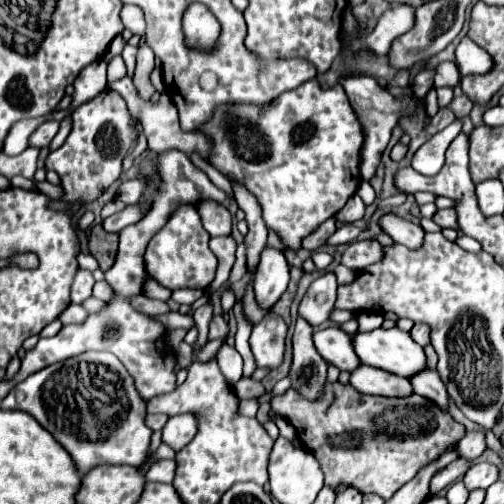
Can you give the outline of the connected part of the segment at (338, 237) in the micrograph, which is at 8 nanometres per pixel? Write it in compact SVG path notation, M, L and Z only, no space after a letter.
M344 224L344 226L340 226L340 228L332 234L332 238L328 240L328 244L338 246L338 244L344 244L344 242L354 242L362 232L364 232L364 228L358 228L358 226L354 226L354 224Z

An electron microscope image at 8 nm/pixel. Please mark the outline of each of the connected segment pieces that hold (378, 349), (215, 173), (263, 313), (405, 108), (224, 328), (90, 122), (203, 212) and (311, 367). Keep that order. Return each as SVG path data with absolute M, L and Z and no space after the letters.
M394 326L390 330L376 328L376 330L364 332L364 334L356 332L354 334L354 350L356 350L358 358L362 360L362 364L382 368L386 372L392 372L392 374L404 376L404 378L414 376L414 372L422 372L422 368L428 368L424 348L418 346L418 342L410 336L410 332L404 332L398 326Z
M198 153L192 154L192 156L190 156L190 159L192 160L192 162L194 162L195 166L198 166L198 168L206 172L210 180L212 180L212 182L214 182L214 184L216 184L218 188L224 190L224 192L228 194L229 198L234 197L230 181L226 177L224 177L218 170L216 170L209 163L204 162L204 160L200 158L200 155Z
M252 282L246 286L246 292L242 296L242 314L252 322L252 324L260 324L268 314L270 310L268 308L258 308L258 302L254 300L254 288L252 288Z
M352 76L352 78L342 78L340 84L344 86L348 100L362 124L362 134L364 134L364 146L360 152L360 172L362 178L368 182L375 175L376 169L380 163L382 152L385 150L390 140L392 130L400 118L414 118L418 108L426 108L426 102L422 98L412 96L392 96L388 90L384 90L374 78L368 76Z
M214 316L212 322L210 322L210 340L218 340L218 338L226 338L230 332L230 326L228 322L222 318L222 316Z
M100 92L92 100L84 102L72 114L72 132L68 134L62 148L54 150L46 158L46 170L54 170L62 178L64 200L82 200L84 204L96 200L110 184L120 178L122 160L136 140L126 102L116 92Z
M202 200L198 204L198 214L202 218L202 226L210 236L224 236L232 230L232 214L222 204L214 204L214 200Z
M298 316L294 336L292 336L292 346L294 346L294 362L292 362L292 388L296 388L302 396L314 400L318 398L318 392L322 390L322 384L326 380L326 360L318 356L314 342L312 342L312 326Z

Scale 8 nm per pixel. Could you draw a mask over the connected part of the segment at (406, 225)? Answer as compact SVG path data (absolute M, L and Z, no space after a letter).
M382 216L380 218L380 226L382 230L394 238L394 242L404 244L408 248L422 248L422 240L424 240L424 230L420 224L402 220L398 216Z

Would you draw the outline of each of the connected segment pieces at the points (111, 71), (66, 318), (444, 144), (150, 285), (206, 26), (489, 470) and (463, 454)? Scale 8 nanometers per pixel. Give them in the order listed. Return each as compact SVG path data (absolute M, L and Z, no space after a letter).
M114 56L108 62L108 80L118 80L122 76L126 76L126 66L124 62L120 62L120 56Z
M70 304L58 318L62 324L82 324L88 318L88 312L82 306Z
M454 120L448 128L444 128L436 136L432 136L426 144L422 144L416 150L416 154L412 158L412 168L424 176L438 174L438 170L444 166L444 152L448 148L448 144L458 136L460 130L462 130L462 122Z
M146 274L142 294L144 294L146 298L154 298L154 300L162 300L162 302L166 302L166 300L170 298L170 294L172 294L172 292L170 292L168 288L164 288L162 284L156 284L156 280L152 280L152 276L150 276L150 274Z
M190 4L182 22L184 22L186 42L196 48L210 48L220 34L218 20L202 4Z
M472 464L470 470L464 474L464 486L468 492L472 490L486 490L498 478L498 472L492 464Z
M468 432L458 444L456 444L456 452L460 458L466 460L476 460L482 456L482 452L486 450L486 440L482 432Z

